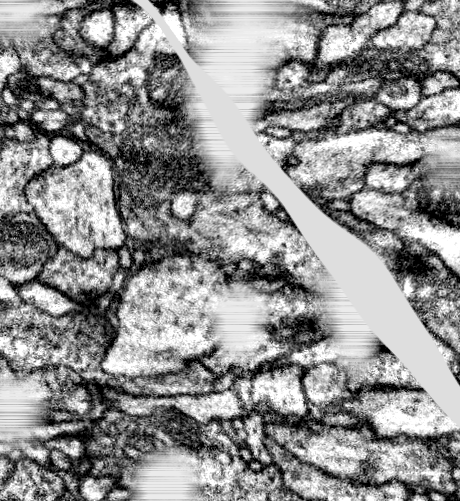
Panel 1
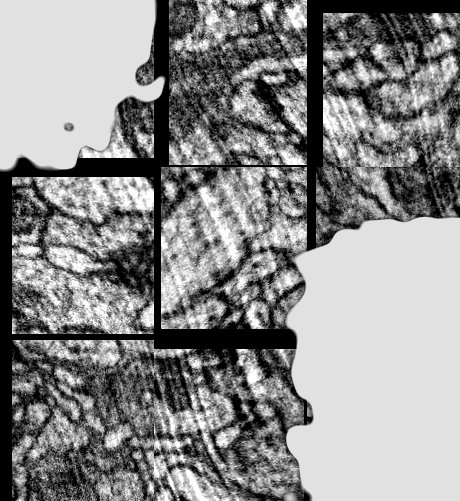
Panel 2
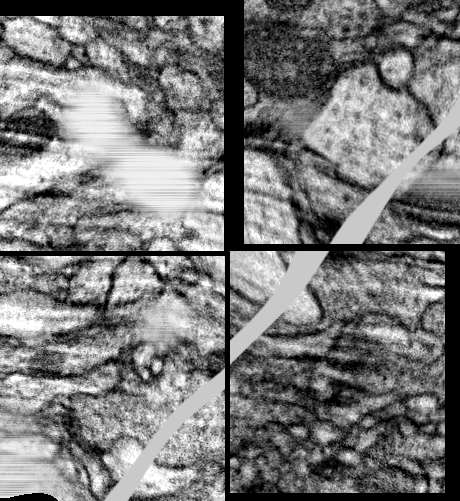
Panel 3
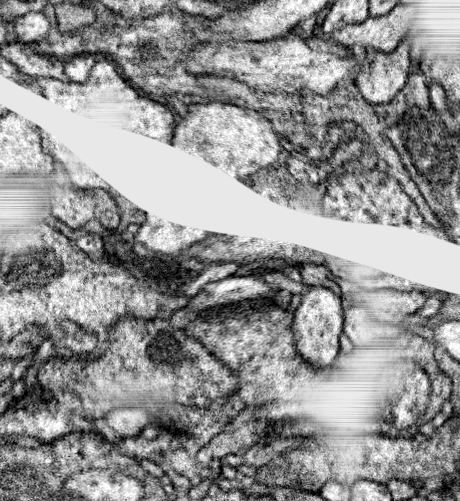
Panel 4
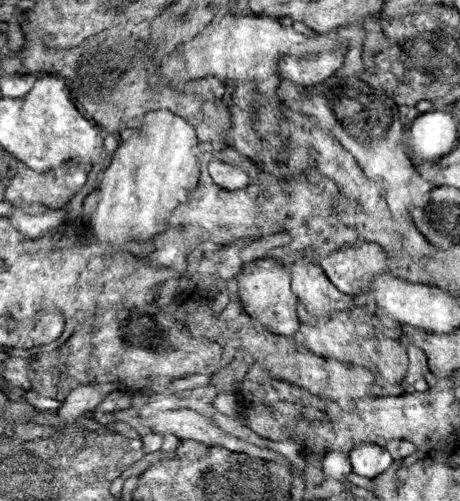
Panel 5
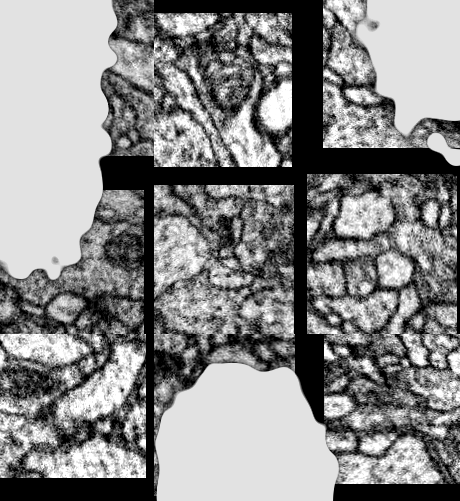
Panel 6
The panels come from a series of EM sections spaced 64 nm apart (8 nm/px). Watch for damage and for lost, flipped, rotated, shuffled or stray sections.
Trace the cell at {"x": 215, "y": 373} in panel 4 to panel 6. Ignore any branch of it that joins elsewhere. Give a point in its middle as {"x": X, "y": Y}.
{"x": 97, "y": 257}

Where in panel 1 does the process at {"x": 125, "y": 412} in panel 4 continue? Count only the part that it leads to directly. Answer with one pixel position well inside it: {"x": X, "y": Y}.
{"x": 94, "y": 489}

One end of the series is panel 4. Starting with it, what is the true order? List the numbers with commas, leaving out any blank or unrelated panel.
4, 6, 5, 2, 1, 3

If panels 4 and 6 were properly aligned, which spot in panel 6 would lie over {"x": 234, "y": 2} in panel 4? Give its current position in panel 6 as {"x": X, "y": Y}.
{"x": 47, "y": 397}

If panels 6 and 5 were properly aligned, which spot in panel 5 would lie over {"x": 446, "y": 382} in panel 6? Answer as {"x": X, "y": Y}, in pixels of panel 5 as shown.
{"x": 74, "y": 10}

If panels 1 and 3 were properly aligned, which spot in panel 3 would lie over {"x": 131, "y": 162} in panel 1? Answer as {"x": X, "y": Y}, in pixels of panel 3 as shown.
{"x": 315, "y": 65}

